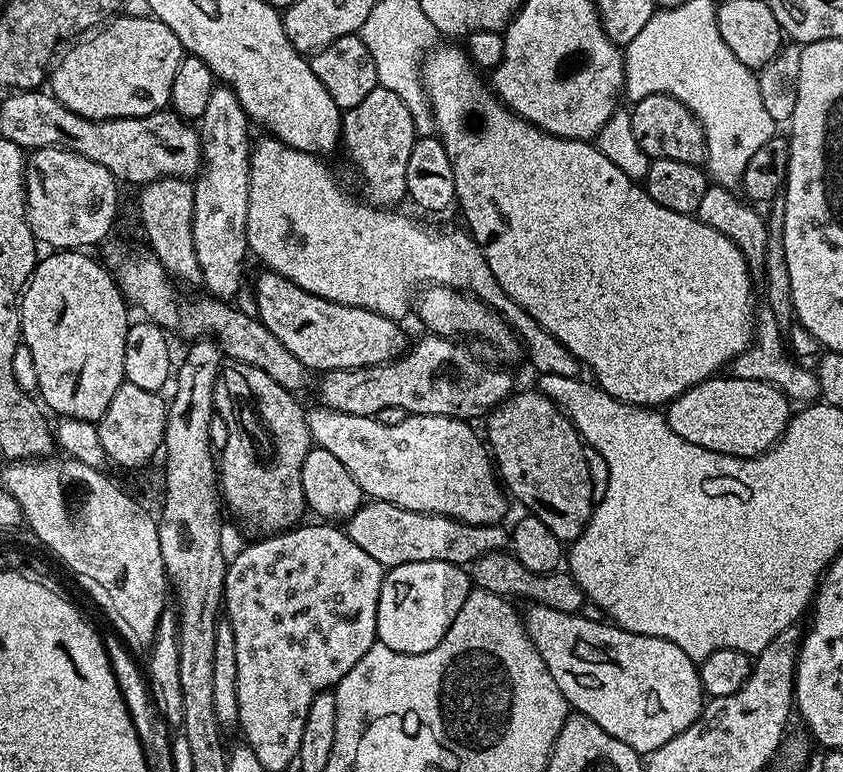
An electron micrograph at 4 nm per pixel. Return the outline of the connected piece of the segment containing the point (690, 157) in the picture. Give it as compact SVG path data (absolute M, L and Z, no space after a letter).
M650 94L635 101L630 108L633 122L633 136L638 146L651 158L677 160L703 165L708 147L704 141L704 131L698 118L678 98L666 94Z

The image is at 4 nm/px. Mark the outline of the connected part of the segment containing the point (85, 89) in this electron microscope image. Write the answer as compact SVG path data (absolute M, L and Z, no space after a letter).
M120 14L111 22L105 23L95 34L76 43L71 45L73 48L64 57L61 55L55 61L50 72L50 84L52 80L50 91L56 100L65 104L67 108L91 120L113 120L154 114L169 107L174 74L178 74L180 61L186 55L184 47L178 42L170 26L166 26L161 20L152 16L134 17Z

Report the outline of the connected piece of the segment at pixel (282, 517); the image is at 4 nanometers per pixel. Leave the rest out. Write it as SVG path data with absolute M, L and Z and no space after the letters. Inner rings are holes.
M228 362L223 365L216 379L214 386L214 412L226 422L227 443L218 452L218 490L222 495L223 503L228 503L228 508L249 528L252 534L275 534L278 532L287 532L299 525L305 519L306 505L304 503L304 491L302 490L302 462L306 462L306 454L314 446L311 432L307 428L307 418L305 409L300 409L300 404L296 401L297 397L291 392L287 392L270 374L265 374L262 370L254 370L254 366L246 366L235 362Z

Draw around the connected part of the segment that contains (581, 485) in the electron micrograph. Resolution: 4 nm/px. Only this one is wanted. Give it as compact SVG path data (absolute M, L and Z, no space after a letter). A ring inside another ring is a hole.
M516 390L493 412L488 413L486 423L488 423L486 444L490 449L499 479L510 493L511 499L525 504L528 507L525 509L529 513L535 514L539 520L546 522L546 526L550 526L550 530L554 533L554 538L558 538L561 542L578 539L584 527L590 522L594 507L592 468L588 465L589 453L586 451L586 445L567 414L538 390L532 392Z

